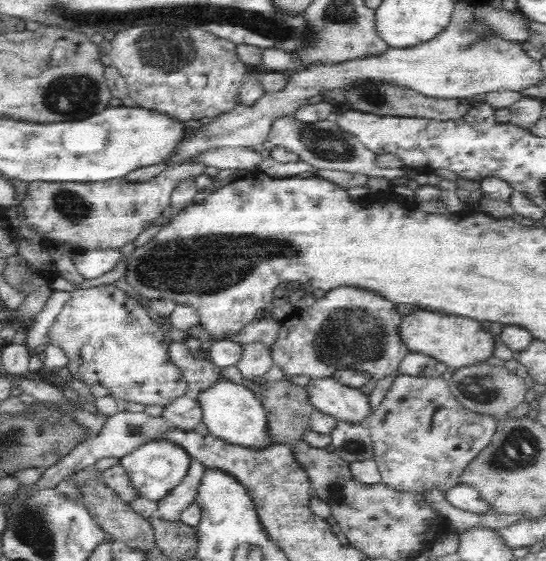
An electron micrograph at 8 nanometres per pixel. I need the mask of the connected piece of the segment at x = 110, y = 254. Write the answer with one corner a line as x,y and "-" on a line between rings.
98,249
98,251
88,251
84,255
82,252
77,252
74,265
84,280
92,280
113,270
123,258
127,257
118,249

